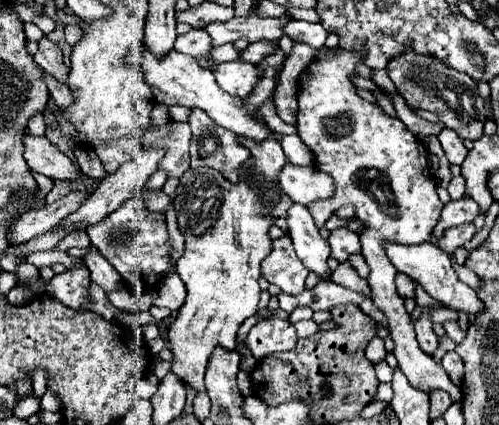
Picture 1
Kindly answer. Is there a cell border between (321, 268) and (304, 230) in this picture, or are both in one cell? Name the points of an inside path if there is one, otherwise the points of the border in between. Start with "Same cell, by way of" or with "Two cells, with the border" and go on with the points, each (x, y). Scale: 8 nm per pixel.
Same cell, by way of (304, 249)

